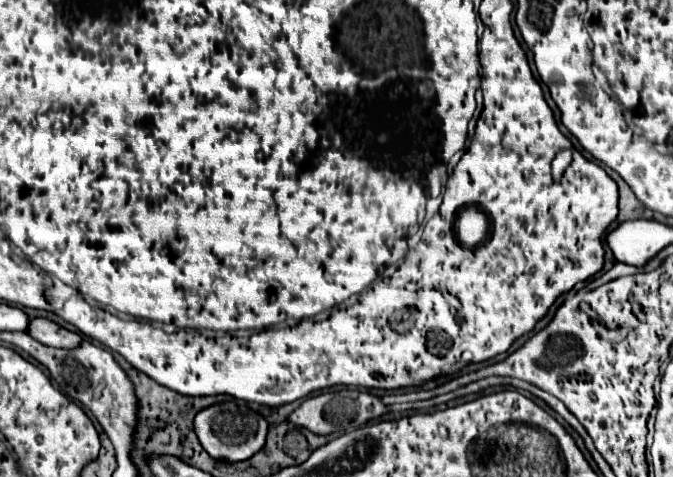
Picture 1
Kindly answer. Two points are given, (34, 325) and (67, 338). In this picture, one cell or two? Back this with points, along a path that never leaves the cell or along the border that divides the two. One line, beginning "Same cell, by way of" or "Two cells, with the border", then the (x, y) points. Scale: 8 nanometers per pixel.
Same cell, by way of (50, 334)

